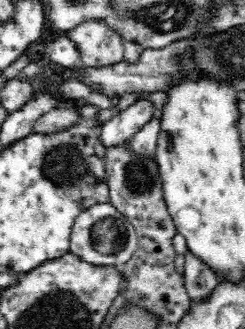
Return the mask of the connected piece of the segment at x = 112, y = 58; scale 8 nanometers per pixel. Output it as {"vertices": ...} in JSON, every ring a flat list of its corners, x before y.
{"vertices":[[89,21,65,34,78,43,81,63,87,68,114,67,124,60,123,38,104,23]]}

